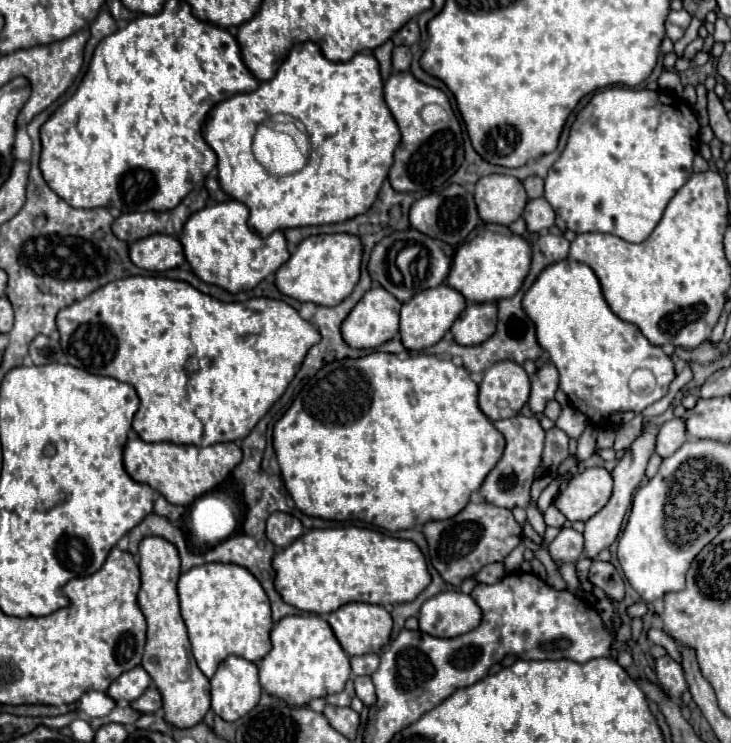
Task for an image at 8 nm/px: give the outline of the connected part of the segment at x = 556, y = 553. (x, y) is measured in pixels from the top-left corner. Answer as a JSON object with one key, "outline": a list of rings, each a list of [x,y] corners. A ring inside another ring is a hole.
{"outline":[[[562,527],[558,537],[548,545],[548,551],[552,561],[560,569],[564,563],[574,563],[578,557],[582,557],[584,539],[572,527]]]}

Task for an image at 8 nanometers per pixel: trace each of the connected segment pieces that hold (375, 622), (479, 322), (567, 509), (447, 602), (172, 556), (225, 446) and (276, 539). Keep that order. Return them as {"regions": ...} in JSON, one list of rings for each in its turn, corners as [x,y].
{"regions":[[[[348,603],[340,609],[332,611],[326,621],[330,623],[338,643],[348,655],[366,655],[366,653],[378,653],[388,641],[392,633],[392,617],[382,605],[370,605],[370,603]]],[[[470,303],[452,325],[452,337],[458,345],[474,347],[484,343],[496,329],[494,303]]],[[[594,467],[594,469],[586,469],[584,473],[578,473],[572,477],[572,483],[568,483],[556,497],[554,497],[554,505],[566,515],[566,519],[572,521],[588,521],[592,515],[596,515],[606,501],[612,495],[612,475],[606,469]]],[[[442,591],[420,609],[420,629],[434,637],[458,637],[478,627],[480,607],[470,595],[460,591]]],[[[148,537],[140,543],[138,567],[142,583],[138,591],[138,605],[148,623],[142,667],[152,677],[162,695],[162,711],[166,723],[172,727],[194,727],[194,723],[200,723],[210,709],[210,681],[202,675],[194,661],[186,625],[180,617],[176,593],[176,581],[180,577],[178,551],[166,539]]],[[[130,437],[124,447],[124,467],[128,475],[138,481],[150,485],[154,491],[162,493],[172,505],[188,507],[202,493],[212,491],[218,483],[222,483],[230,471],[242,461],[242,451],[234,443],[216,443],[210,447],[194,447],[194,445],[172,445],[172,443],[146,443],[140,437]]],[[[272,513],[266,521],[266,537],[276,547],[286,547],[304,533],[302,523],[288,513]]]]}

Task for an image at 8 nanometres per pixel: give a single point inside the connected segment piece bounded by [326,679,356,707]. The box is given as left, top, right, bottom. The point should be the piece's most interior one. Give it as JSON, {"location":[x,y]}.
{"location":[344,697]}

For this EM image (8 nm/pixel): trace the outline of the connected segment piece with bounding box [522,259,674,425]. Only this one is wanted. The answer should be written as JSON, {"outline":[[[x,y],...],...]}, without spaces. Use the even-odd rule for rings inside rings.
{"outline":[[[562,259],[558,263],[548,265],[538,275],[534,285],[526,291],[526,295],[522,299],[522,307],[524,307],[526,315],[530,315],[534,327],[536,327],[538,345],[550,353],[550,359],[560,373],[560,389],[568,395],[570,405],[576,407],[578,411],[582,411],[588,417],[588,421],[592,421],[594,425],[606,423],[608,415],[614,411],[642,413],[648,405],[652,405],[654,401],[658,401],[666,395],[668,385],[674,379],[674,365],[672,365],[670,357],[664,355],[660,347],[650,345],[650,341],[642,335],[642,331],[634,323],[628,323],[612,313],[612,309],[608,307],[608,303],[604,299],[600,281],[588,265],[570,261],[570,259]],[[640,367],[646,367],[656,375],[656,389],[650,395],[636,395],[628,387],[628,379],[630,379],[632,371],[640,369]]]}

